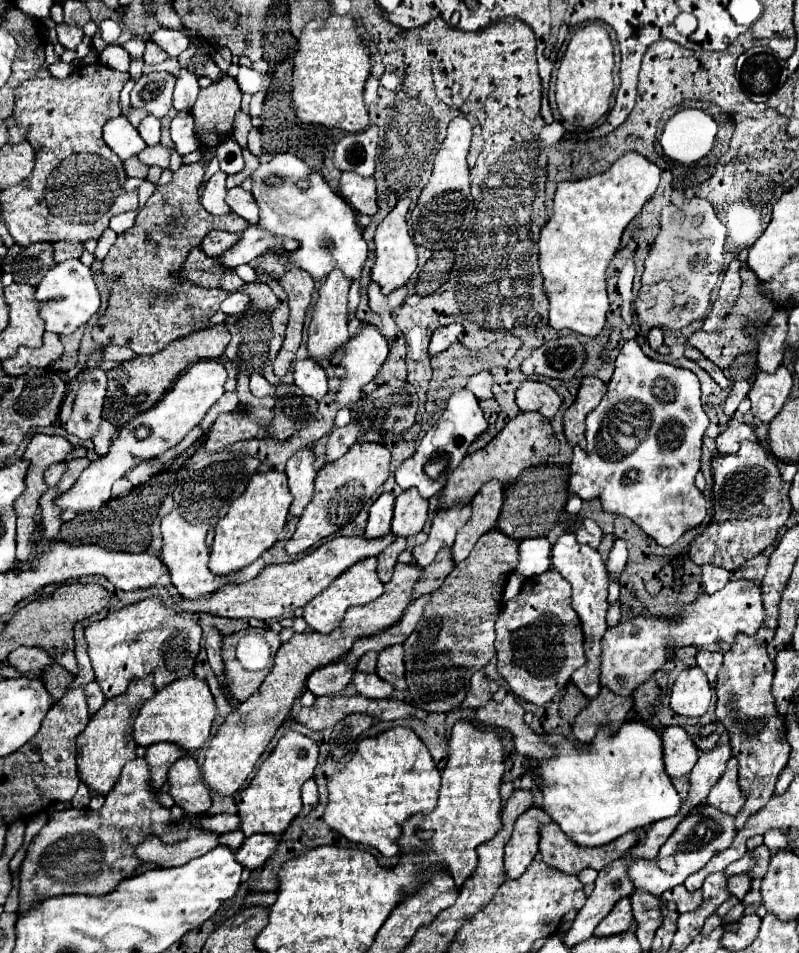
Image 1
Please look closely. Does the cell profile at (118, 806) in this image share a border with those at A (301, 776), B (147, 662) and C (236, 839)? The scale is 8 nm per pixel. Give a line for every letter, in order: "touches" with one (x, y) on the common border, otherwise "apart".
A: touches (240, 819)
B: apart
C: touches (229, 831)

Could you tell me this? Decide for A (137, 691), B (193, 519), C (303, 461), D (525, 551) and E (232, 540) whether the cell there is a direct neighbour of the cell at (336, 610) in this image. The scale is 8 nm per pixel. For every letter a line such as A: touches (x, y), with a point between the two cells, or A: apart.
A: apart
B: apart
C: apart
D: apart
E: apart

